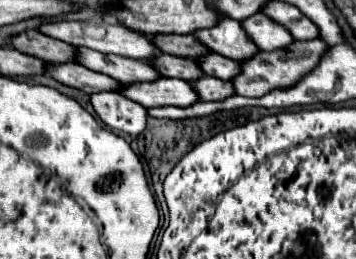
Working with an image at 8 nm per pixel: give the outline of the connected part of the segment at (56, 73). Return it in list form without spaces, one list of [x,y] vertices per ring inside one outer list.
[[[65,62],[65,64],[45,64],[45,72],[55,78],[57,82],[65,84],[65,86],[71,86],[71,88],[77,88],[77,90],[83,90],[87,94],[93,94],[93,92],[103,92],[103,90],[119,90],[121,88],[121,82],[105,76],[105,74],[99,74],[99,72],[93,72],[81,64],[75,64],[75,62]]]

